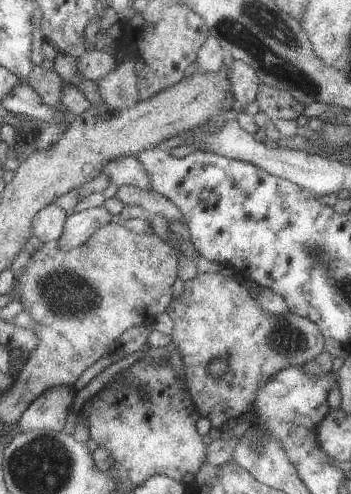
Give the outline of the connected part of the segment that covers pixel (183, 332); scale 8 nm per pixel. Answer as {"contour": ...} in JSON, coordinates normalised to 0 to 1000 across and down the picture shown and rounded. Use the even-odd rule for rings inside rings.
{"contour":[[[561,553],[521,573],[521,589],[490,601],[467,628],[493,650],[484,692],[513,717],[521,757],[567,842],[587,846],[607,866],[658,864],[701,846],[724,826],[721,812],[738,783],[818,743],[860,743],[920,713],[923,680],[909,662],[877,644],[818,632],[786,642],[755,632],[718,605],[692,573],[624,553]],[[641,725],[647,745],[635,757],[607,761],[595,751],[601,729]]]}

